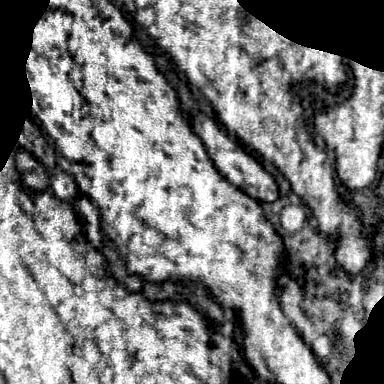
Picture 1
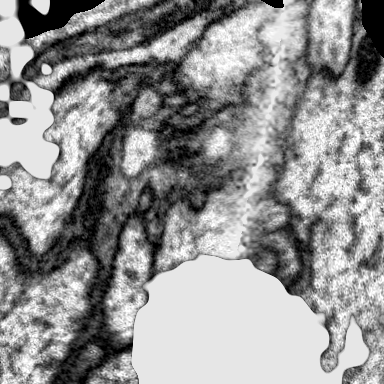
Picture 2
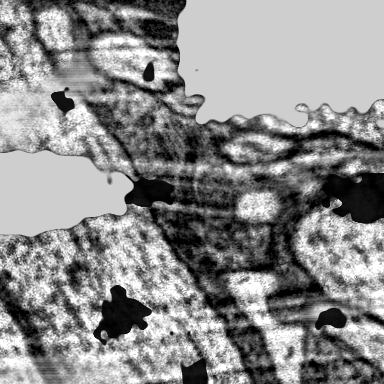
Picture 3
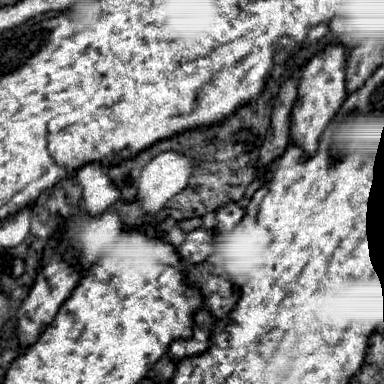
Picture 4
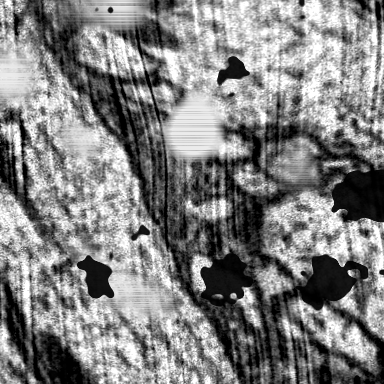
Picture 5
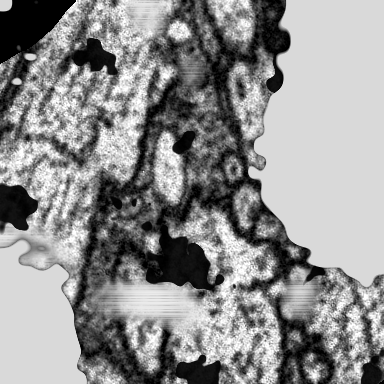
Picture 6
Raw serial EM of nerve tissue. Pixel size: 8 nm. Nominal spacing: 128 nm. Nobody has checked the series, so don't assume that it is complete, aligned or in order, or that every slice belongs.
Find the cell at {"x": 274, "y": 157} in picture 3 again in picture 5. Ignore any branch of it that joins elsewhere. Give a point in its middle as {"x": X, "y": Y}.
{"x": 227, "y": 148}

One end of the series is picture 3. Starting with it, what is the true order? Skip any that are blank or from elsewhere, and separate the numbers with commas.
3, 5, 4, 6, 2, 1

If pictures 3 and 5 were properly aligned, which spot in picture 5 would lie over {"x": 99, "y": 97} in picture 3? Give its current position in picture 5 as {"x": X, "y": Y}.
{"x": 107, "y": 99}

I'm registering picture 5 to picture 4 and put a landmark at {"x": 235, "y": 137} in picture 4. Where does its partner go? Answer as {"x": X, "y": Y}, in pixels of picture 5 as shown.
{"x": 125, "y": 126}

